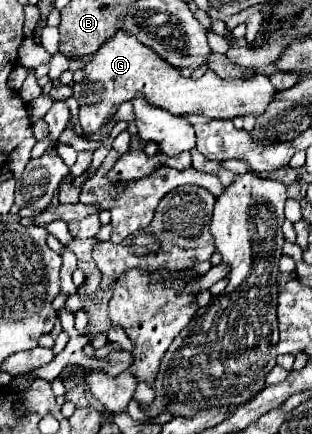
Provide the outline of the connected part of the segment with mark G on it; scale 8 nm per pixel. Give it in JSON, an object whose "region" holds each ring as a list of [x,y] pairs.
{"region":[[[117,32],[111,40],[107,40],[95,54],[93,60],[83,68],[85,70],[85,80],[79,84],[73,84],[73,96],[77,98],[81,110],[79,110],[79,124],[83,128],[83,132],[95,132],[105,118],[113,112],[113,108],[117,108],[119,104],[131,100],[137,92],[145,94],[145,98],[153,104],[159,106],[175,116],[181,114],[205,114],[209,118],[233,118],[233,116],[243,116],[243,114],[253,114],[259,116],[265,112],[269,100],[273,98],[273,94],[277,92],[273,88],[273,84],[269,82],[269,78],[265,74],[255,74],[253,78],[247,80],[239,80],[239,78],[219,78],[213,70],[207,70],[203,76],[193,78],[193,76],[183,76],[181,70],[177,70],[175,66],[169,66],[159,54],[155,54],[151,48],[141,46],[141,42],[133,36],[127,36],[125,32]]]}

